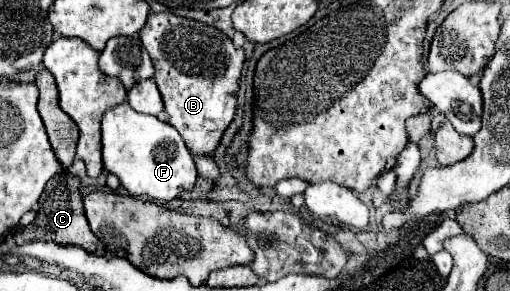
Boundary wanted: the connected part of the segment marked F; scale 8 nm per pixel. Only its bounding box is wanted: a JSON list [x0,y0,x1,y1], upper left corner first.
[102,101,196,201]

